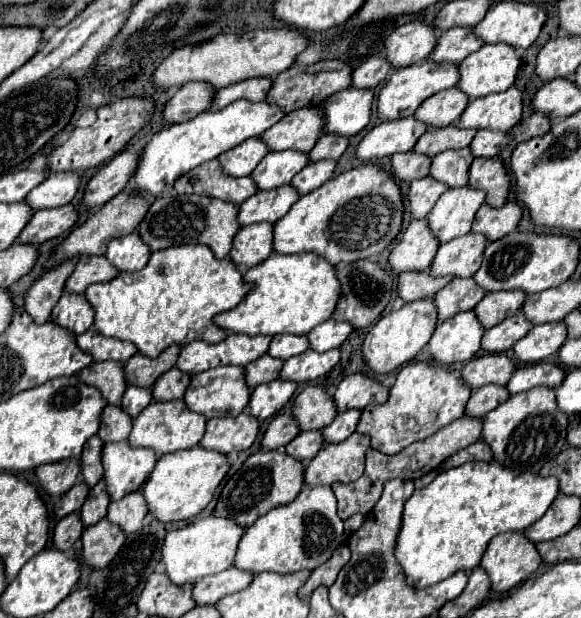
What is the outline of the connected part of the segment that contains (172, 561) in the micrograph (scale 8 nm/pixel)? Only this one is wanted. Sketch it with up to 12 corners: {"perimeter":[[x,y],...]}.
{"perimeter":[[206,516],[162,548],[174,584],[230,568],[246,530]]}

